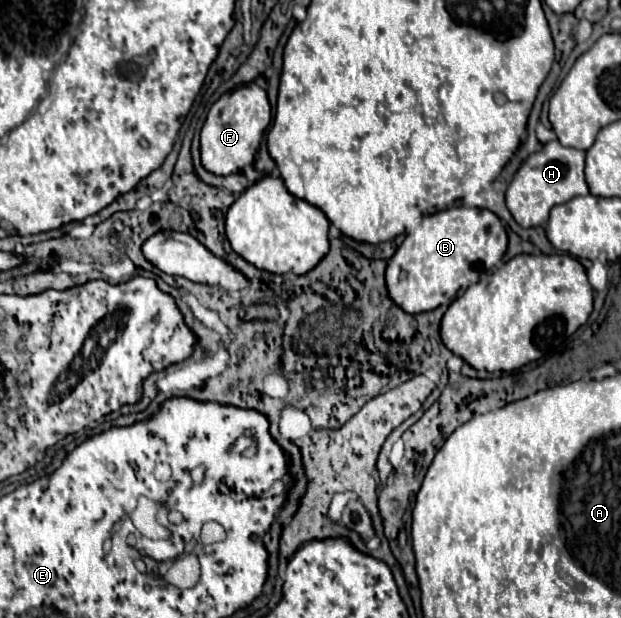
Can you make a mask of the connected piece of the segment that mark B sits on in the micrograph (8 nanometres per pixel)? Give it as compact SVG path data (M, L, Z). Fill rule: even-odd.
M448 208L426 216L422 224L406 236L388 260L388 296L408 314L420 314L448 304L460 288L474 284L482 274L492 272L506 252L508 236L496 214L482 208Z

